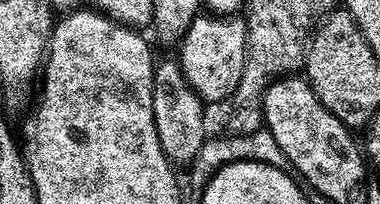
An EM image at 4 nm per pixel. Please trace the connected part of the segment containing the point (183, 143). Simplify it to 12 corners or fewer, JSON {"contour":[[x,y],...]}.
{"contour":[[178,59],[153,74],[153,122],[168,160],[197,158],[205,101]]}

